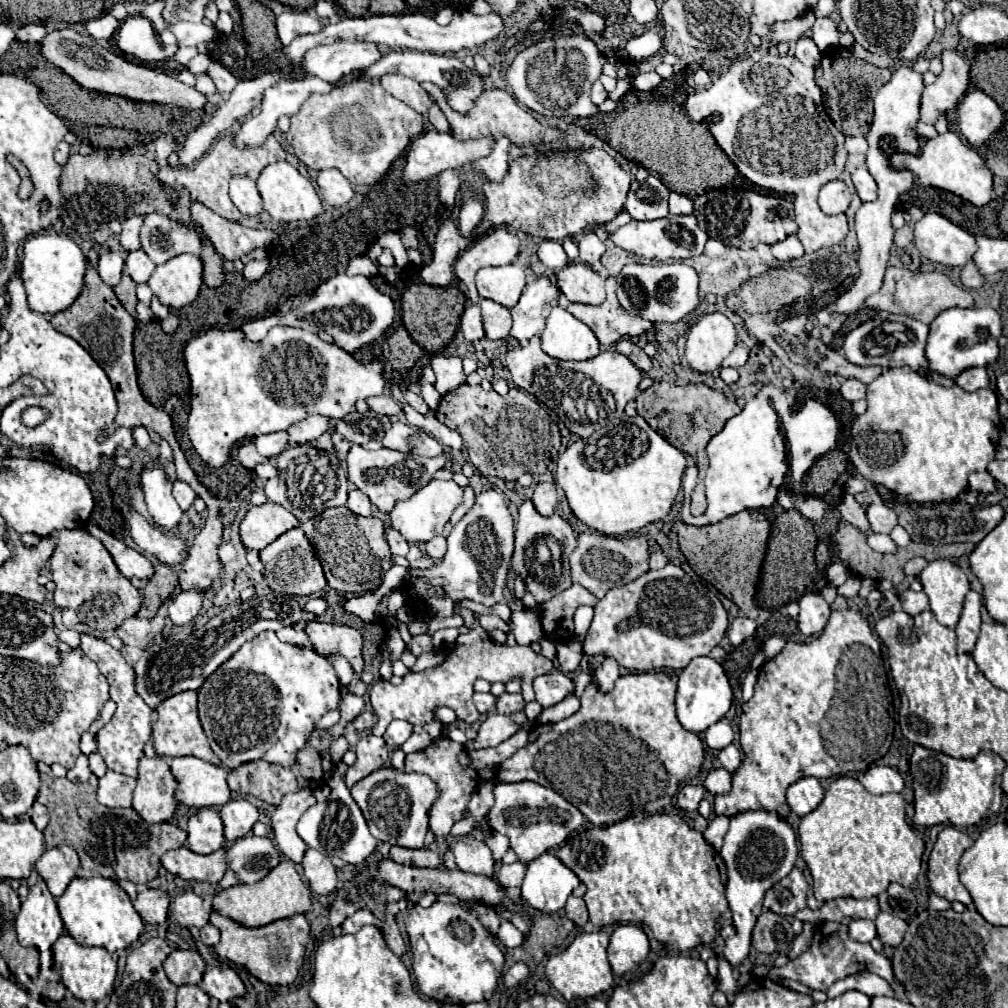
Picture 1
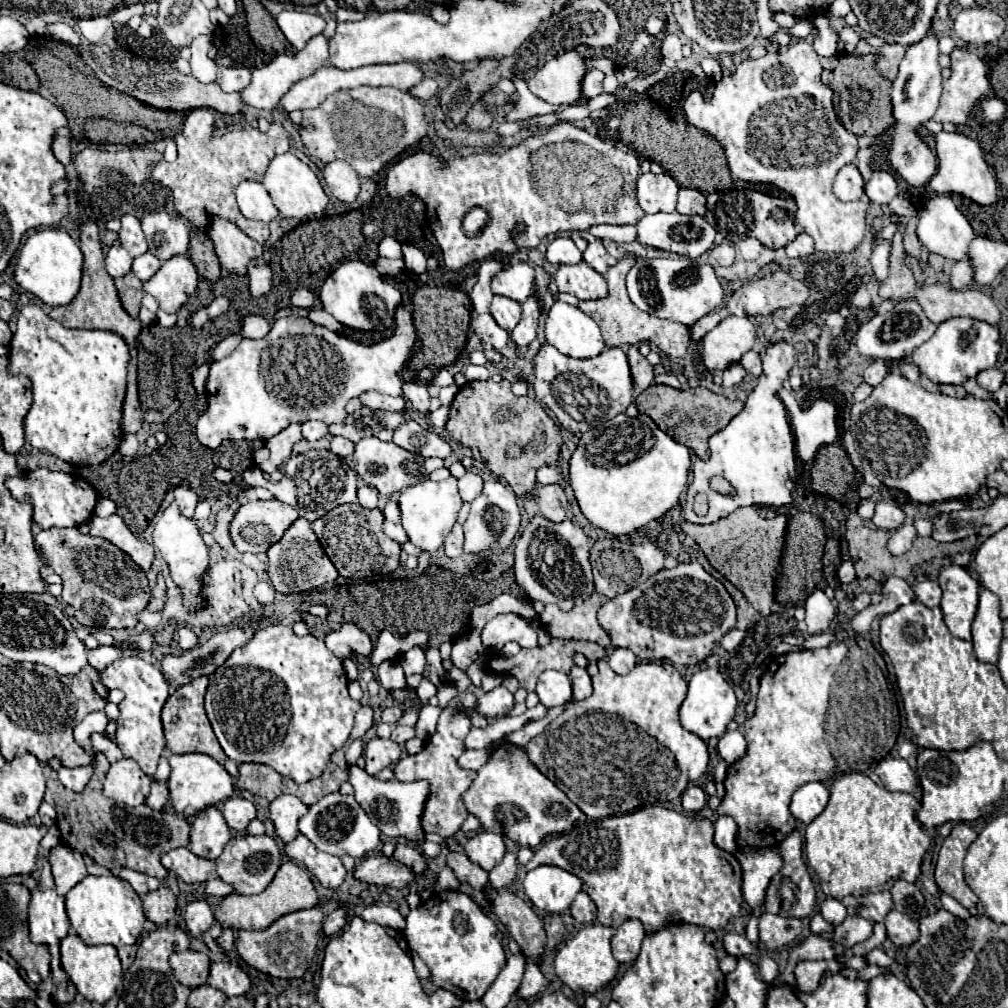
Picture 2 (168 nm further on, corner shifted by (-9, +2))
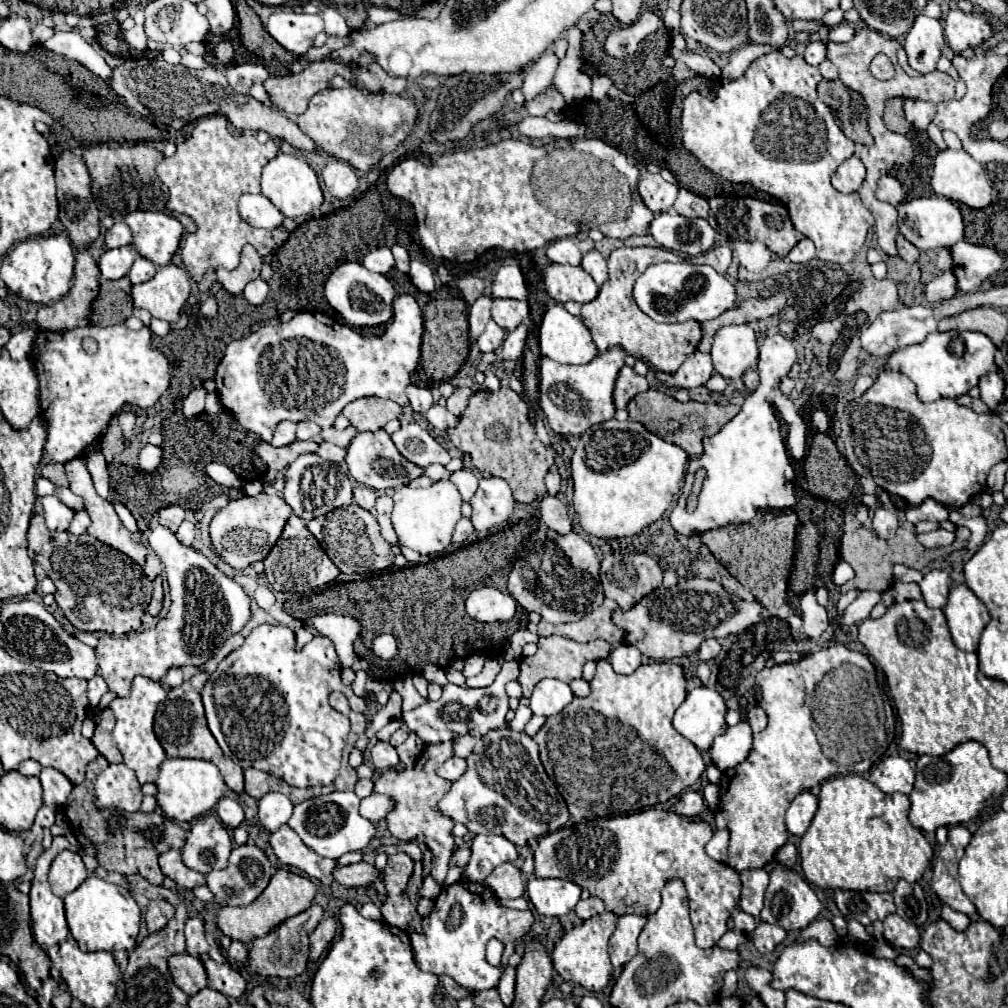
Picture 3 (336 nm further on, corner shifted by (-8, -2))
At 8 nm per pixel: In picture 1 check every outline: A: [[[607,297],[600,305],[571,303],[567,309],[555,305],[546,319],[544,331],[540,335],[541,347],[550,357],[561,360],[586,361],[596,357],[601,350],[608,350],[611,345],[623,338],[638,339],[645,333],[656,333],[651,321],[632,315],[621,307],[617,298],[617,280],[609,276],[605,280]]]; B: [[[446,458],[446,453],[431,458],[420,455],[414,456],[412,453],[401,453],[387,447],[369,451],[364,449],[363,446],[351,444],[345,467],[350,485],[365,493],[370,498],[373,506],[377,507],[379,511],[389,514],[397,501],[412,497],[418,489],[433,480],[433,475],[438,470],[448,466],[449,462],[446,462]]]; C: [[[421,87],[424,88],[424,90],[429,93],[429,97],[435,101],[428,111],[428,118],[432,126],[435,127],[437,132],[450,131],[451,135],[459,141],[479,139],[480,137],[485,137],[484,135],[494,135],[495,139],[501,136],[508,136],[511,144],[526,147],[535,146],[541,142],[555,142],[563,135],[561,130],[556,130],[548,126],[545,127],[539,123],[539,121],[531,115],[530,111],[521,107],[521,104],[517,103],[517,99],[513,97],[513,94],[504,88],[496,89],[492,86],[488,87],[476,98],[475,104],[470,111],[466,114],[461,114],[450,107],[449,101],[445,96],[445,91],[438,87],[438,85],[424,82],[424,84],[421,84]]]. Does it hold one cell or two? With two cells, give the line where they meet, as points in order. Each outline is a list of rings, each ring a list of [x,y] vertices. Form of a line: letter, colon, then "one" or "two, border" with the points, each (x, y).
A: two, border (567, 309), (593, 332), (601, 349)
B: one
C: two, border (435, 101), (446, 118), (450, 130)

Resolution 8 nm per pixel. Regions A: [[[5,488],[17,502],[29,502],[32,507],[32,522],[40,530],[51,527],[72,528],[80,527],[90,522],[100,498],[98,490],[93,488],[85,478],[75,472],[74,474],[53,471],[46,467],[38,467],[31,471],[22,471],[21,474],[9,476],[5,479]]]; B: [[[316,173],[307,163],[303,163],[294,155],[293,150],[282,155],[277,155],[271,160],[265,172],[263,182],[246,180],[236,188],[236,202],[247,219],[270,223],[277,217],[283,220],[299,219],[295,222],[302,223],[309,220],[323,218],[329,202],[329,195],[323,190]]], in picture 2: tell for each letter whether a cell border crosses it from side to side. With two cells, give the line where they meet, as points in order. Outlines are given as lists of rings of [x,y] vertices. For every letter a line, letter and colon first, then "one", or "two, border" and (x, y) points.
A: one
B: two, border (262, 182), (277, 210), (278, 216)

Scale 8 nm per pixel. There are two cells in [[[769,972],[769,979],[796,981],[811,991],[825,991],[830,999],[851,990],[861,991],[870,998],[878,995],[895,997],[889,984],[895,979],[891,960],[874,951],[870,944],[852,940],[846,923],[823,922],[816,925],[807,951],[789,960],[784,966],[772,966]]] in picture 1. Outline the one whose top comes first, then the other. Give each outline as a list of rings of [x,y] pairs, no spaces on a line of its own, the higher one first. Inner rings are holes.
[[[823,922],[816,925],[807,951],[798,955],[798,958],[789,960],[784,966],[772,966],[769,972],[769,979],[774,981],[792,980],[806,985],[811,991],[825,992],[839,979],[858,972],[877,973],[889,982],[895,979],[891,960],[874,951],[870,944],[852,940],[848,935],[847,924],[839,922]]]
[[[858,972],[844,979],[839,979],[828,988],[826,995],[827,998],[834,999],[838,995],[851,990],[861,991],[870,998],[878,995],[895,997],[889,981],[885,981],[877,973],[871,972]]]

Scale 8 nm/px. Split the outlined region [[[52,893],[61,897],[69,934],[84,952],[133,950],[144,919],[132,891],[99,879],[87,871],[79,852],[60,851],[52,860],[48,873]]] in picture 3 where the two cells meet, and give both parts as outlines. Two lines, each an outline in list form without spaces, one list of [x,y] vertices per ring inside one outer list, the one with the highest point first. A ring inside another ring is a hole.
[[[63,849],[52,860],[48,882],[52,893],[63,898],[80,887],[89,874],[79,852]]]
[[[92,873],[80,887],[62,898],[69,934],[84,952],[133,950],[144,919],[132,891],[99,879]]]

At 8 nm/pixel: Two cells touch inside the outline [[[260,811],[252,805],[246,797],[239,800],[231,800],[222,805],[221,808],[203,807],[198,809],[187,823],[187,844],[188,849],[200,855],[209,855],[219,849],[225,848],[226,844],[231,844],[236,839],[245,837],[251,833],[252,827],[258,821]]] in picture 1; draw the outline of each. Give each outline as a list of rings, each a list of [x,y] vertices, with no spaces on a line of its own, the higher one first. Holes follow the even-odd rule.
[[[246,797],[237,801],[228,801],[218,810],[224,825],[223,835],[229,844],[249,835],[260,813]]]
[[[217,808],[198,809],[187,823],[188,849],[200,855],[209,855],[228,844],[223,835],[224,825]]]

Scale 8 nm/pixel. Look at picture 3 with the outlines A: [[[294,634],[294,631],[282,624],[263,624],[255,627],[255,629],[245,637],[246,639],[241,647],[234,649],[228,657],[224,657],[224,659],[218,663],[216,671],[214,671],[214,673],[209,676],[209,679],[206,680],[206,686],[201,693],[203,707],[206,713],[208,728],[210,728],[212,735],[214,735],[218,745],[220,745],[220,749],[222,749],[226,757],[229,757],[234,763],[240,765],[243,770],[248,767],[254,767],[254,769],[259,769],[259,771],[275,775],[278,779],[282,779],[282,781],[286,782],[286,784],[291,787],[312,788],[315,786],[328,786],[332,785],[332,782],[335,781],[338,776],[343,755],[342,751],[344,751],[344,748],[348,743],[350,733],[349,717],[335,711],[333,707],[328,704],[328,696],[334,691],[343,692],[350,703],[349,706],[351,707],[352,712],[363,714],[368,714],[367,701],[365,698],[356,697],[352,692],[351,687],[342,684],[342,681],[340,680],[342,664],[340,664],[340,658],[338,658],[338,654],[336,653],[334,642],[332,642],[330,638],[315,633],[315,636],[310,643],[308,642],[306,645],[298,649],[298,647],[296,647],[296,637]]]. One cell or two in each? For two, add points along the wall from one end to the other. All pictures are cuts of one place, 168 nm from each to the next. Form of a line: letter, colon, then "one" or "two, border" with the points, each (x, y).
A: one

